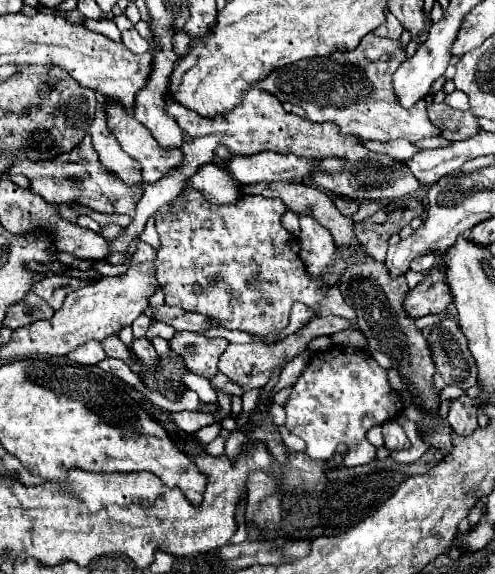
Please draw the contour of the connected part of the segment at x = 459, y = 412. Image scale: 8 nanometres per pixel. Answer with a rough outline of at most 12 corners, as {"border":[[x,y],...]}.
{"border":[[452,400],[448,422],[458,436],[478,428],[476,400]]}

